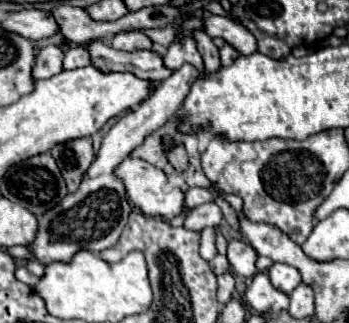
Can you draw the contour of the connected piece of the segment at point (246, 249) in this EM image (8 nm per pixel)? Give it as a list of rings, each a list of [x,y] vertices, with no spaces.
[[[229,240],[229,248],[227,248],[227,258],[231,262],[231,268],[235,274],[239,276],[245,276],[245,278],[251,278],[257,274],[257,268],[255,268],[255,258],[257,258],[257,252],[251,244],[243,242],[243,240]]]

